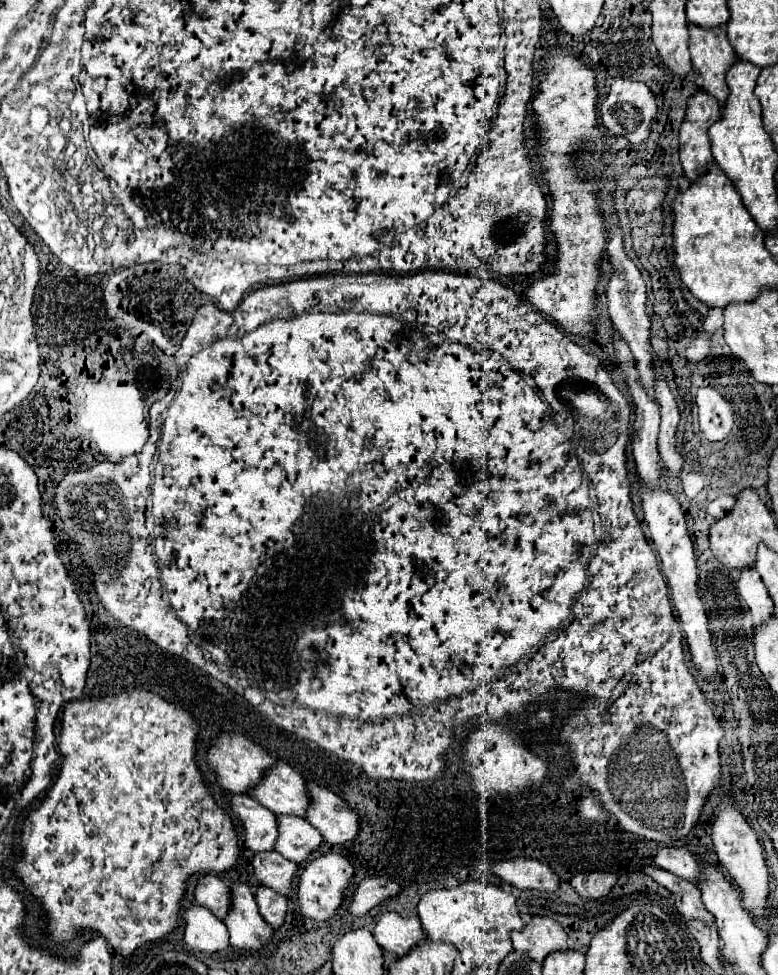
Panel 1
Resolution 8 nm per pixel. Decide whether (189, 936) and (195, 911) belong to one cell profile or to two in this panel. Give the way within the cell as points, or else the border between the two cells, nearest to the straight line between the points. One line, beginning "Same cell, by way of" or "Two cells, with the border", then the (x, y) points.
Same cell, by way of (198, 924)

